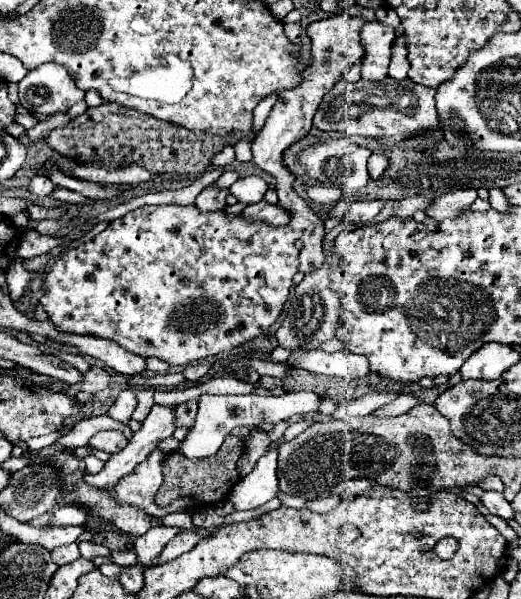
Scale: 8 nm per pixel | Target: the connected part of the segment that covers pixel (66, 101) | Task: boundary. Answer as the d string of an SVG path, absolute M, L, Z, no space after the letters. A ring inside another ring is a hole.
M56 63L32 69L18 83L18 95L24 109L40 115L66 111L74 103L84 101L84 91L78 89L68 71Z

